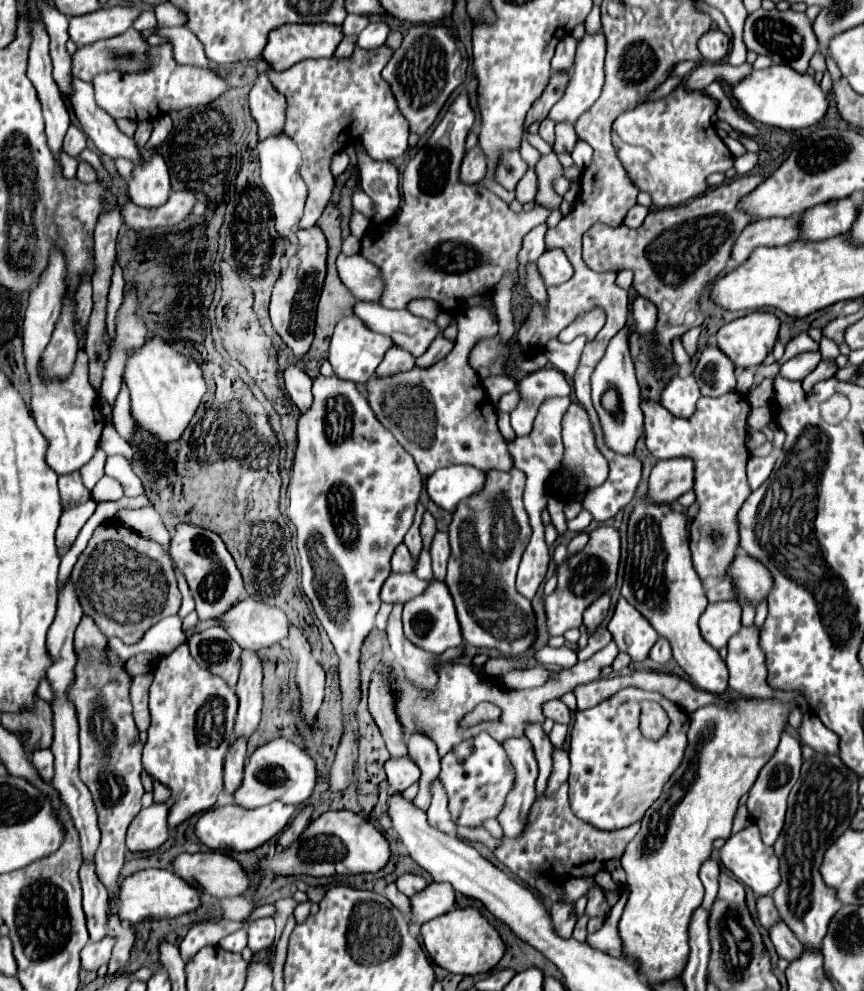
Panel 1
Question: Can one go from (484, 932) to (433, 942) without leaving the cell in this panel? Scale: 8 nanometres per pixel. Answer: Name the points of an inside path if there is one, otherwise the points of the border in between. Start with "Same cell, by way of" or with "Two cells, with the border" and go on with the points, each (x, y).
Same cell, by way of (458, 942)

